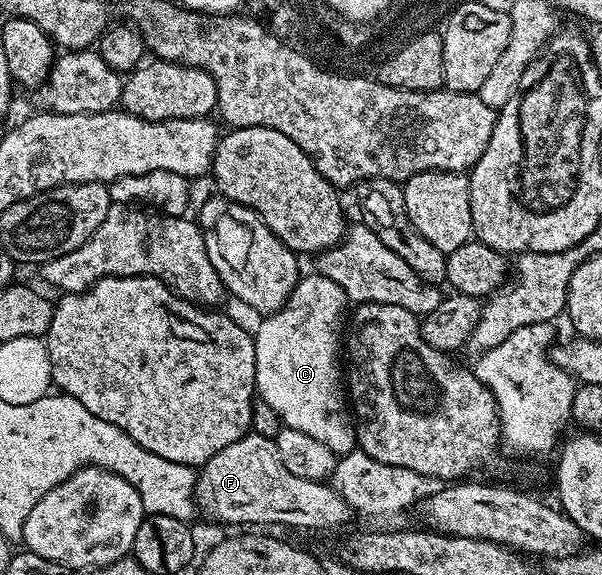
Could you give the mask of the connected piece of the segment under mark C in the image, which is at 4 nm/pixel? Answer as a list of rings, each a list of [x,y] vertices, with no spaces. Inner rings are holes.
[[[315,271],[312,272],[312,277],[307,277],[307,275],[300,276],[299,282],[293,287],[293,291],[286,303],[277,312],[266,314],[260,320],[263,322],[260,323],[259,330],[254,330],[253,333],[255,338],[255,391],[258,400],[269,403],[269,407],[273,407],[273,411],[277,411],[280,422],[286,428],[293,431],[301,431],[305,435],[309,435],[309,439],[317,439],[317,443],[325,443],[325,447],[332,449],[336,455],[350,453],[357,445],[355,421],[353,420],[352,410],[349,408],[348,394],[345,392],[345,373],[341,368],[341,342],[345,337],[345,314],[348,312],[347,308],[349,309],[349,302],[345,291],[341,291],[341,287],[337,287],[337,283],[333,283],[333,279],[325,279],[318,271]]]

